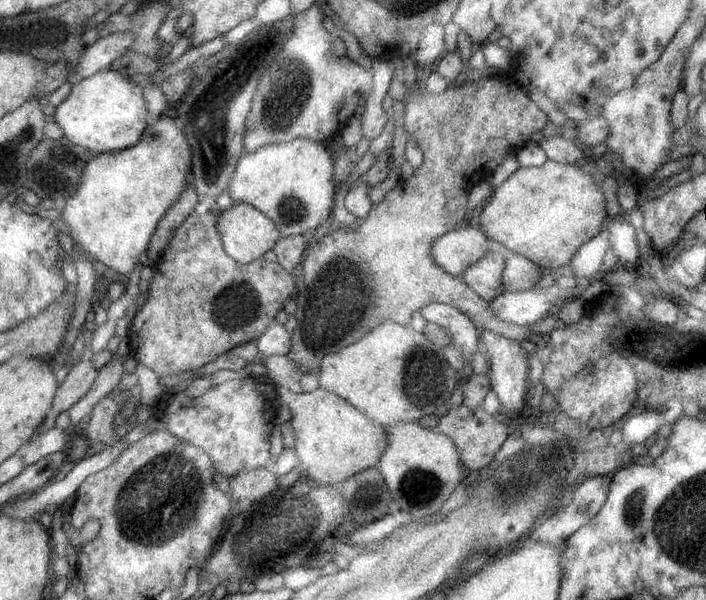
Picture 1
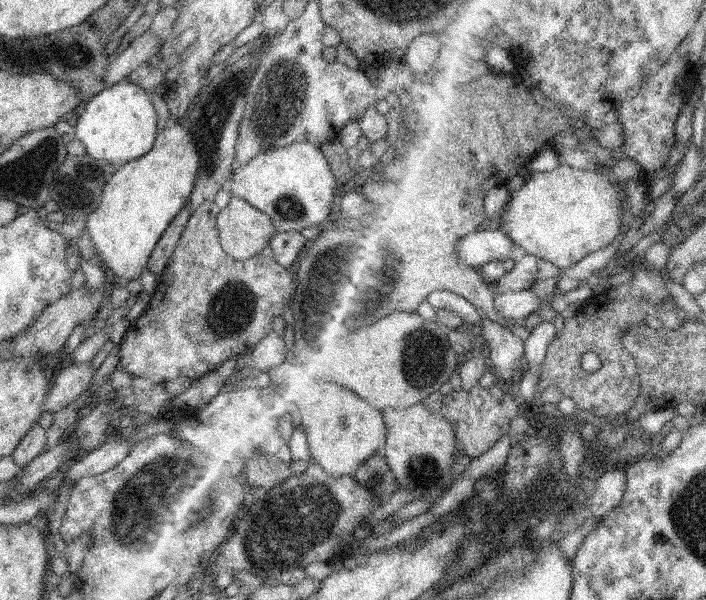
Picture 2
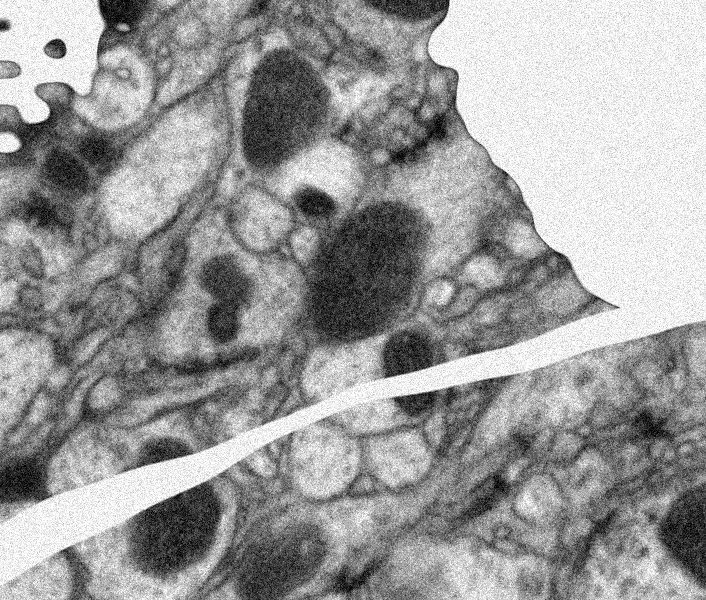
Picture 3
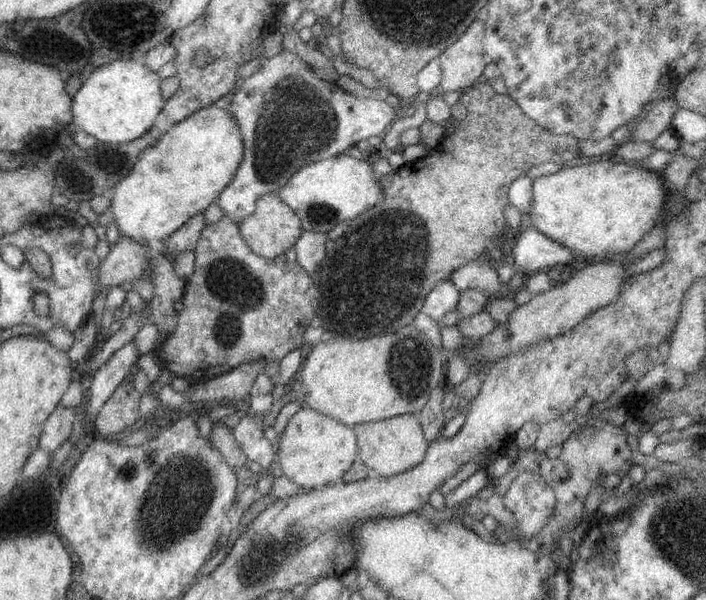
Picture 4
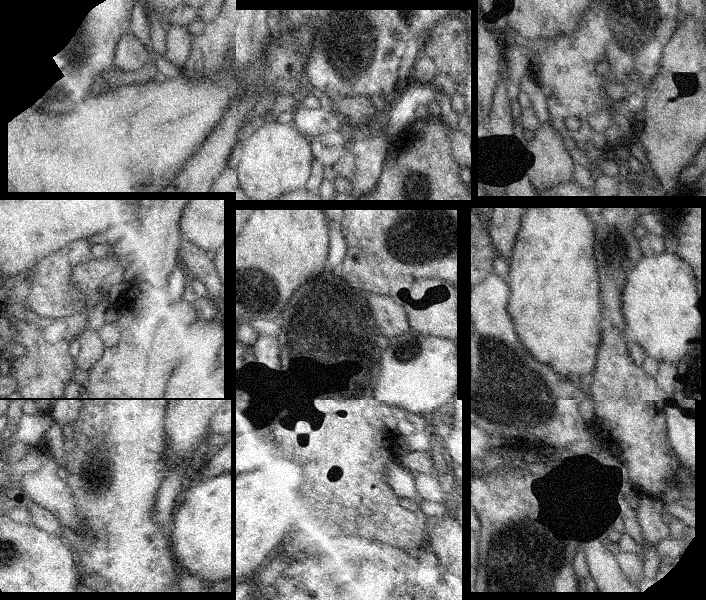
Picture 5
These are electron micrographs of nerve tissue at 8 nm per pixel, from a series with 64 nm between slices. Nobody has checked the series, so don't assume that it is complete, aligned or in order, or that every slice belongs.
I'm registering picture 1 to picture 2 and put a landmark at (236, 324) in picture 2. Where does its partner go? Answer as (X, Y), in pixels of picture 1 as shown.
(241, 322)

